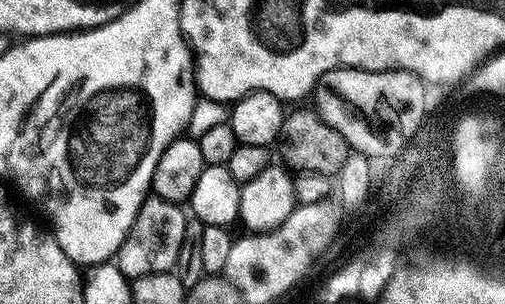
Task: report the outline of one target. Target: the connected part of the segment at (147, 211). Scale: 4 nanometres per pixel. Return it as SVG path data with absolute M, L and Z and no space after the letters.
M155 194L146 197L115 256L117 267L125 274L125 278L132 281L144 275L172 272L181 255L181 246L187 243L184 237L186 220L187 211L182 204L172 203Z

